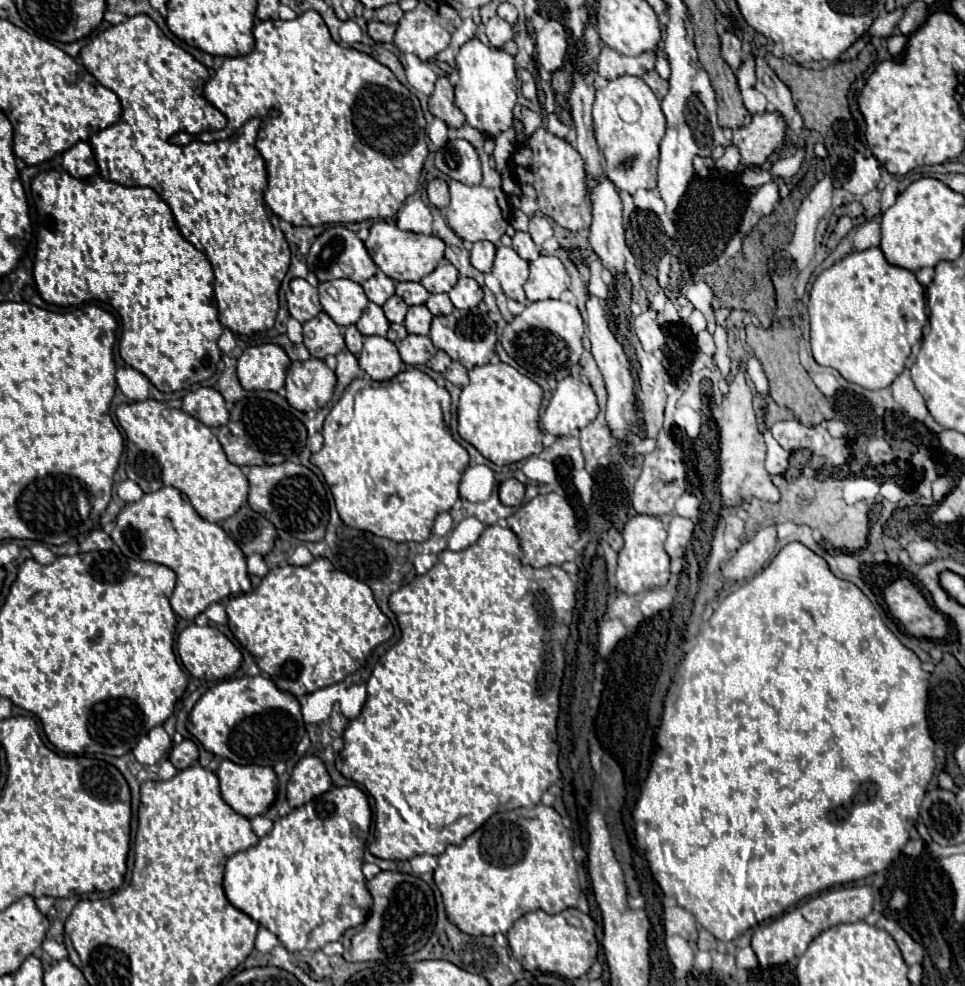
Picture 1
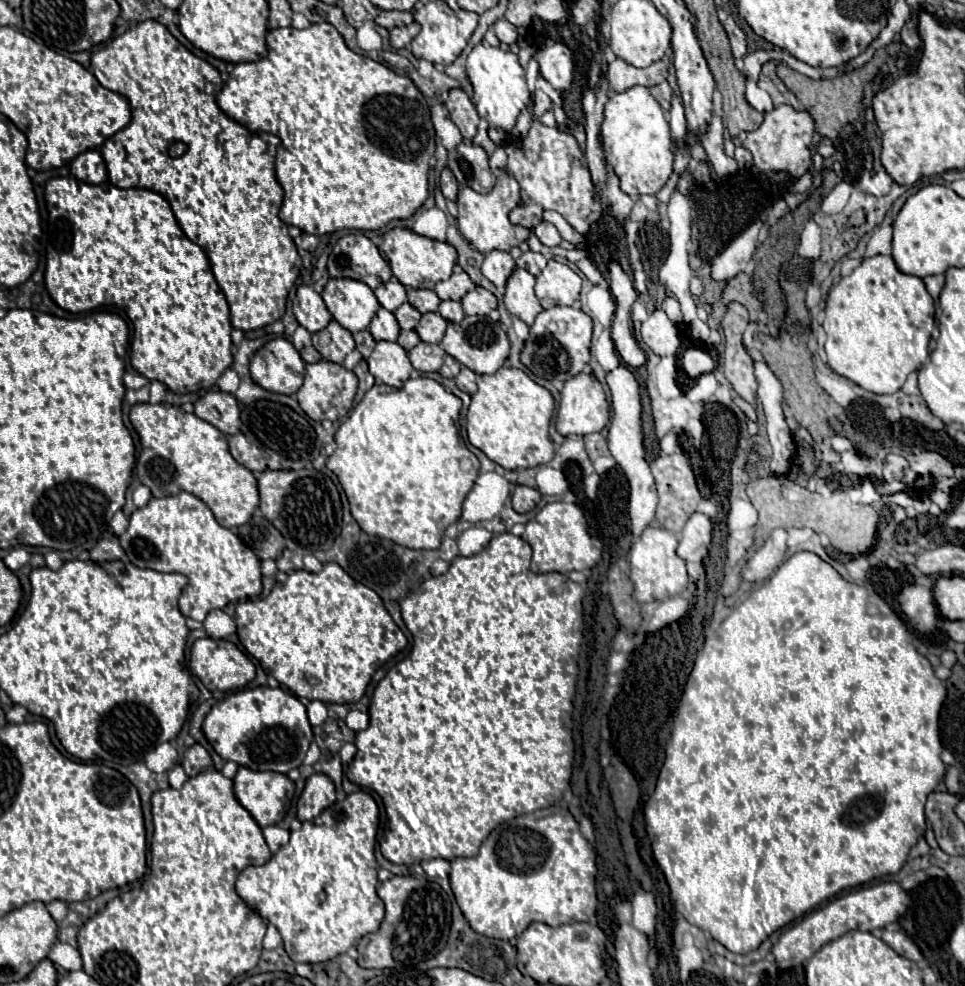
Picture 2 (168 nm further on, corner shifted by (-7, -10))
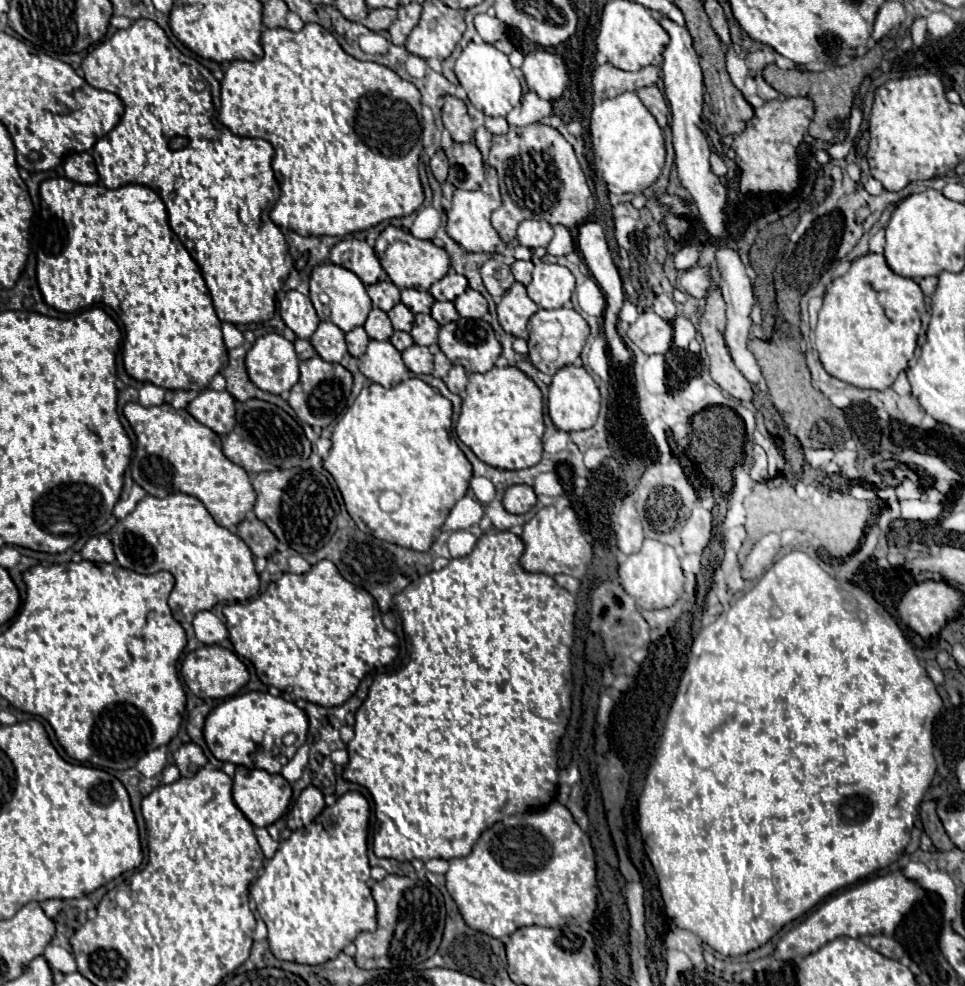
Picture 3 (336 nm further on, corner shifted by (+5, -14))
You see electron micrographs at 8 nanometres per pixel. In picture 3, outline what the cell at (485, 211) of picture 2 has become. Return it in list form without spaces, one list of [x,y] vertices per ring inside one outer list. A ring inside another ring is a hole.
[[[486,168],[486,180],[482,184],[482,190],[456,190],[452,198],[452,210],[448,212],[446,232],[450,238],[454,238],[464,250],[468,252],[488,252],[488,254],[504,254],[506,244],[498,236],[498,232],[490,224],[490,214],[502,204],[500,190],[498,190],[498,176],[494,168]]]

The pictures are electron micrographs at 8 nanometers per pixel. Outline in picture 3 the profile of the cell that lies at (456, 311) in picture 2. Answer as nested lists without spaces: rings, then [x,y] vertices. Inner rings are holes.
[[[434,302],[434,306],[432,306],[432,318],[434,318],[440,326],[456,320],[456,318],[458,318],[458,312],[456,312],[456,308],[454,308],[454,302]]]

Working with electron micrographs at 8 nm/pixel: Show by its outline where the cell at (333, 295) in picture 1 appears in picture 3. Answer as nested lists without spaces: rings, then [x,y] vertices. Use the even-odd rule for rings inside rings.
[[[326,262],[312,268],[310,274],[310,300],[320,316],[320,320],[328,320],[336,324],[342,332],[350,332],[356,326],[364,326],[368,312],[372,310],[372,300],[366,294],[366,286],[362,280],[344,266]]]

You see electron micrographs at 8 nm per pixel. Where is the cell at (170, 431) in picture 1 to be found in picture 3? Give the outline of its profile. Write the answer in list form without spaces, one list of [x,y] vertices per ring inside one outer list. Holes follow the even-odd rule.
[[[130,402],[124,406],[124,416],[138,440],[136,456],[130,462],[136,484],[158,498],[174,492],[196,496],[224,528],[236,526],[246,518],[256,502],[256,492],[246,470],[224,456],[222,440],[216,432],[192,418],[186,408],[176,410],[166,402],[148,408],[138,402]]]

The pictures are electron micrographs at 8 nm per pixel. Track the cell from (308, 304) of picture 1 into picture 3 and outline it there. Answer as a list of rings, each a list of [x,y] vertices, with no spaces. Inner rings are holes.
[[[298,290],[286,292],[286,298],[280,304],[280,316],[298,338],[310,338],[320,324],[310,298],[300,294]]]

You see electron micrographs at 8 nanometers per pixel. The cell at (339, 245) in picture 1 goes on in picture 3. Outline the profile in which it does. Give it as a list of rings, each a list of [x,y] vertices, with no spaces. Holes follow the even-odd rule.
[[[358,238],[340,240],[330,252],[330,260],[334,264],[340,264],[352,270],[366,286],[388,280],[388,274],[380,266],[380,260],[376,258],[374,248],[370,248],[364,240],[358,240]]]

